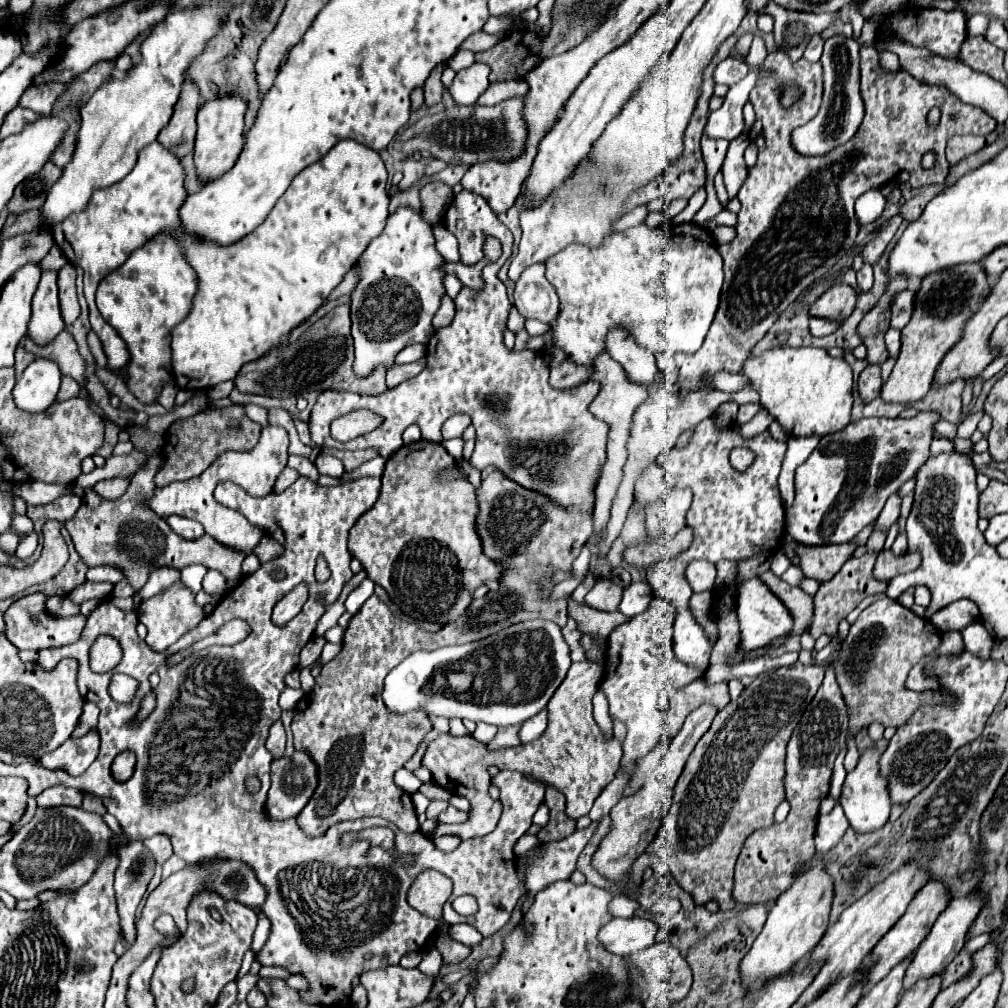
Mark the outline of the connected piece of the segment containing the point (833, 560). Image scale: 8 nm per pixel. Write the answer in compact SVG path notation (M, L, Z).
M796 544L798 556L800 556L800 568L804 576L814 578L818 582L828 582L832 576L840 570L840 566L852 558L856 544L838 544L838 546L828 546L828 548L802 548Z

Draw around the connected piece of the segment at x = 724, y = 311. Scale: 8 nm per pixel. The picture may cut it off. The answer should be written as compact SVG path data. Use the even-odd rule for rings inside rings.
M862 46L860 48L860 70L862 70L862 98L866 106L864 120L854 134L852 140L848 140L844 146L824 154L806 158L792 150L790 146L790 134L796 126L806 124L812 116L816 116L820 108L820 100L823 95L823 77L821 62L806 62L800 58L798 62L792 62L786 52L778 50L766 56L764 64L760 68L768 68L770 76L760 78L758 84L750 92L750 102L756 112L756 124L750 130L750 140L756 142L760 148L756 166L750 168L748 178L744 186L738 192L738 200L742 204L742 210L738 212L736 222L736 238L728 244L720 244L718 252L724 260L724 286L720 296L720 306L714 318L712 328L708 330L708 336L702 344L702 348L696 354L676 354L676 366L680 376L680 394L704 388L700 386L700 378L716 372L740 372L744 360L750 356L750 350L762 336L768 332L768 328L778 320L778 316L800 296L800 292L814 282L816 278L824 276L840 258L848 256L856 244L856 236L860 230L860 224L854 214L854 202L860 194L880 188L888 180L896 178L900 170L908 170L912 178L912 188L922 188L926 184L942 184L942 170L946 172L950 168L944 148L948 138L954 134L990 134L996 128L996 120L992 116L970 116L970 114L958 114L956 120L952 120L950 104L956 100L956 96L936 84L926 84L916 78L912 78L906 70L898 72L884 72L878 62L878 50L874 46ZM784 86L798 86L802 90L802 98L792 108L780 106L780 92ZM938 106L942 110L940 124L932 128L928 124L928 112ZM926 152L936 154L936 164L930 170L922 168L922 156Z

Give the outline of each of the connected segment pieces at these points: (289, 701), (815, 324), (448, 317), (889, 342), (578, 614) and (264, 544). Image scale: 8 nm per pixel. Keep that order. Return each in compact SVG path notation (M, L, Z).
M286 687L279 698L282 710L293 710L299 701L296 701L296 689Z
M810 318L810 334L812 336L828 336L838 328L838 324L828 322L828 320L818 320L818 318Z
M444 296L444 300L442 300L440 308L438 308L436 316L434 316L434 328L438 330L438 328L448 326L448 324L452 322L452 318L454 318L454 312L456 312L456 308L454 308L452 298L450 298L450 296Z
M890 328L886 332L886 348L892 358L898 358L898 352L900 352L900 332L898 330Z
M572 598L568 600L570 606L568 606L568 612L572 618L576 618L578 622L578 628L584 632L584 634L590 634L590 636L602 636L602 638L608 638L610 632L614 628L618 628L620 624L624 624L628 618L620 612L596 612L592 608L586 608L584 606L578 606Z
M264 536L264 538L260 540L260 544L254 548L254 554L256 554L262 562L268 562L268 560L272 560L272 558L276 558L276 556L282 556L282 552L284 552L284 546L280 546L272 536Z

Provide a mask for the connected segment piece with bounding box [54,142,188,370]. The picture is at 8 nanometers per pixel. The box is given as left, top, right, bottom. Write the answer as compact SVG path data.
M152 142L140 150L136 168L124 180L120 180L120 184L112 184L112 188L96 190L86 210L74 212L64 222L54 226L56 246L68 258L68 262L74 262L84 270L84 296L90 308L90 324L104 344L104 352L108 356L108 364L112 370L124 368L124 364L130 362L130 354L126 342L100 316L94 304L96 288L100 280L106 278L116 268L120 268L134 250L142 248L148 240L156 238L158 234L172 232L172 236L180 238L180 230L182 230L180 208L188 198L184 180L186 180L186 172L180 158L168 152L162 144Z

